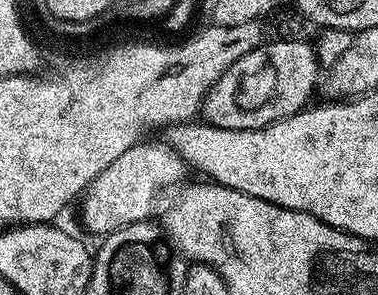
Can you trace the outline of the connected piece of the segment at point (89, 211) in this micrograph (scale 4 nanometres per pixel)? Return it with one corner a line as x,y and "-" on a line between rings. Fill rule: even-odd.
148,142
135,143
133,147
126,149
126,153
122,153
122,157
118,157
118,161
106,165
106,169
102,169
98,177
94,177
90,190
83,196
84,208
80,215
97,237
103,237
109,231
117,231
126,225
151,220
156,198
167,187
185,182
186,164
183,157
173,147
169,147
167,142

